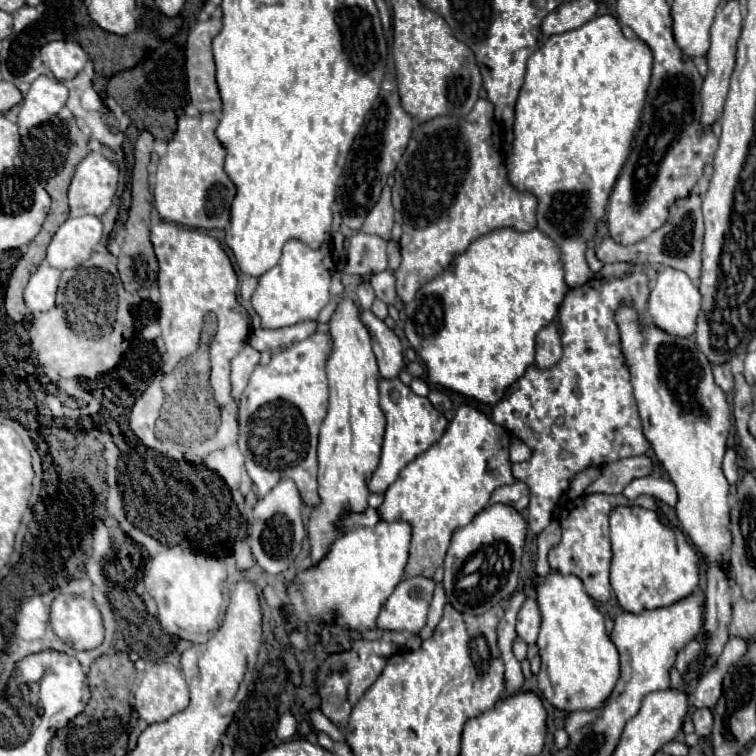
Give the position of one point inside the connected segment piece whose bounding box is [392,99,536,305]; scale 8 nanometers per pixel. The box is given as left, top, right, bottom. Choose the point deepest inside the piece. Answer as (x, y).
(452, 188)

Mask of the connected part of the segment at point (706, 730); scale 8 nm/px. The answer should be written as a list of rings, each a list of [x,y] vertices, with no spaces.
[[[696,709],[692,715],[692,721],[700,737],[706,737],[712,733],[712,711],[710,709]]]

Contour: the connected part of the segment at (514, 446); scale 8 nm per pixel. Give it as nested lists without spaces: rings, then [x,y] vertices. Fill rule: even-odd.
[[[510,437],[510,461],[511,463],[518,463],[526,461],[532,455],[532,451],[516,437]]]

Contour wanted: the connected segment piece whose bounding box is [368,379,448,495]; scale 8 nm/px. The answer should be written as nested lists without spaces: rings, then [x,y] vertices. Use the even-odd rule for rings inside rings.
[[[380,379],[380,409],[386,415],[386,435],[382,443],[382,455],[380,465],[372,473],[372,479],[368,483],[370,493],[384,493],[398,477],[398,473],[408,465],[414,457],[424,453],[428,447],[432,447],[446,431],[448,421],[442,413],[438,413],[426,397],[418,397],[410,391],[410,387],[402,385],[400,379]]]

